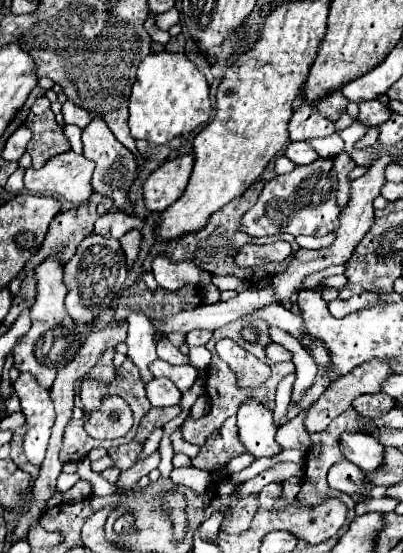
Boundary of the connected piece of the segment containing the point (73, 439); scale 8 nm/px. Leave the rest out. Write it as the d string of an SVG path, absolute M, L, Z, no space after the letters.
M70 421L66 431L64 431L64 441L62 441L62 449L60 449L60 461L62 463L76 463L80 459L86 457L86 453L92 447L114 447L114 445L122 445L122 439L114 439L114 441L94 441L88 433L84 433L82 421Z

